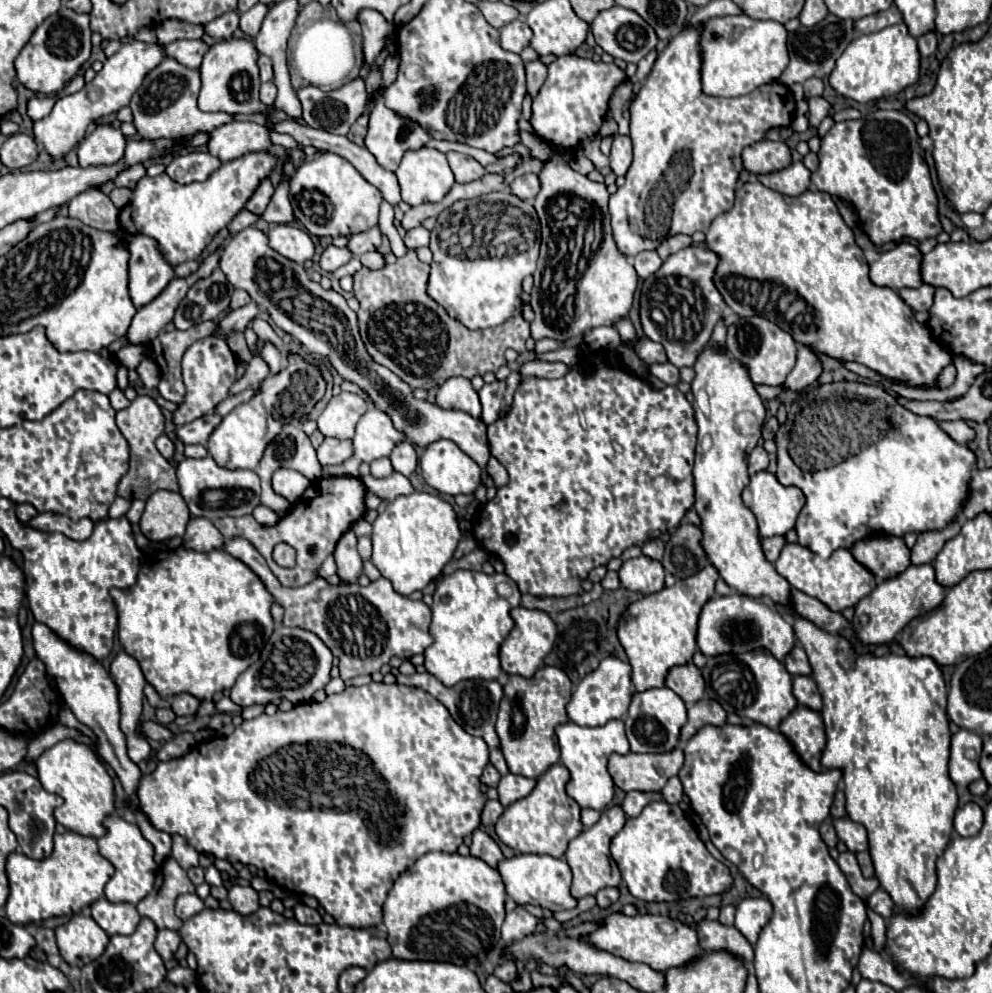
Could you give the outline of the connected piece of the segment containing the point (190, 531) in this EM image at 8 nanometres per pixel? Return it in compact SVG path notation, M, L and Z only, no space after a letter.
M192 518L186 526L184 546L196 552L208 552L214 548L222 548L222 534L218 534L218 528L208 518Z

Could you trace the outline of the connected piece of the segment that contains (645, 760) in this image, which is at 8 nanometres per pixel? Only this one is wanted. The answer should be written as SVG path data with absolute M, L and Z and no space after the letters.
M682 750L670 754L612 754L608 772L614 784L624 792L660 792L672 776L678 776L684 766Z

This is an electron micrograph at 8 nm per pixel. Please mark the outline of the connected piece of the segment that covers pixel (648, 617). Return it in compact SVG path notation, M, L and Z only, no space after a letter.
M708 564L696 576L678 580L672 588L662 588L660 592L644 596L642 600L628 606L618 626L618 638L632 666L632 684L636 692L662 688L666 680L666 686L672 692L676 692L688 706L702 700L704 678L690 660L696 652L698 616L702 606L712 598L716 580L718 580L718 570L712 564Z

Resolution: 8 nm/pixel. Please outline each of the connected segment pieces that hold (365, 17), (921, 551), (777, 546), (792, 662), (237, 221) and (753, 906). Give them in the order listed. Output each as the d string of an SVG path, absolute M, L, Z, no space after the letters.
M362 10L358 14L358 22L362 24L362 38L364 38L364 62L374 66L378 54L384 50L386 40L394 34L394 24L388 22L378 10Z
M952 522L950 526L946 526L940 532L922 532L918 534L918 540L912 548L912 564L932 564L934 558L938 556L938 552L942 550L942 546L954 538L960 530L960 522Z
M778 536L778 538L764 538L762 540L762 552L766 556L768 562L776 562L780 550L784 546L784 536Z
M796 646L788 656L786 656L786 670L792 676L812 676L812 666L808 662L808 656L802 646Z
M240 210L240 212L236 214L236 218L234 218L234 220L230 222L230 226L228 226L230 236L238 234L240 230L244 230L244 228L248 228L248 226L254 226L260 218L262 218L260 214L254 214L254 212L250 212L250 210Z
M746 898L746 900L742 900L738 904L736 928L754 946L762 926L770 920L770 914L772 914L772 906L770 906L770 902L766 898Z

